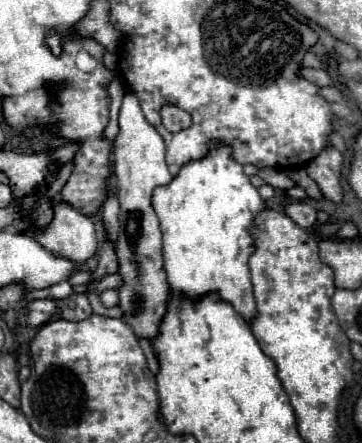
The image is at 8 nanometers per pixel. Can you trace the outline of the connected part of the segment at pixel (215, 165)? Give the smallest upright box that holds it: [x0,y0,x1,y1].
[153,140,265,322]

